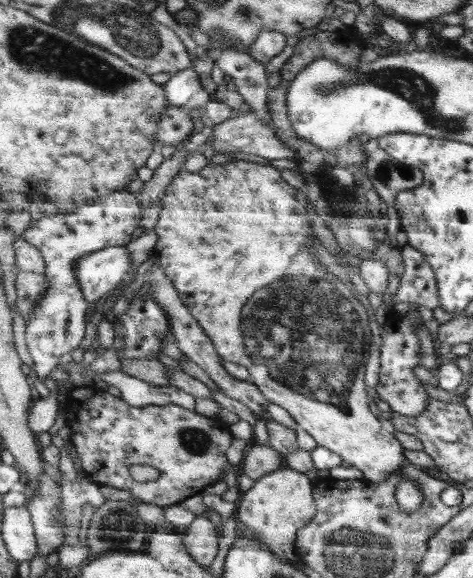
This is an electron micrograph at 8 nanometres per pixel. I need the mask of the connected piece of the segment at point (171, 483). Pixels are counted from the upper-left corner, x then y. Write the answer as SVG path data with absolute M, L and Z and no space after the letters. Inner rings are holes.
M74 387L67 395L65 423L70 427L71 435L70 442L73 443L75 450L77 451L80 461L82 461L82 469L85 471L86 478L94 483L109 485L118 489L126 489L132 492L132 500L138 502L144 502L154 504L164 508L166 506L178 504L184 501L186 498L192 497L192 495L200 494L200 491L216 481L222 479L222 471L226 469L226 473L234 469L235 464L230 465L228 459L226 459L226 449L230 447L232 443L232 433L228 431L228 424L223 422L218 417L207 417L195 412L195 410L189 410L185 407L180 407L174 403L168 403L168 405L146 405L144 407L132 407L128 405L124 399L110 394L109 392L102 390L98 387ZM130 465L150 465L154 469L160 471L160 476L155 481L138 482L130 476Z

